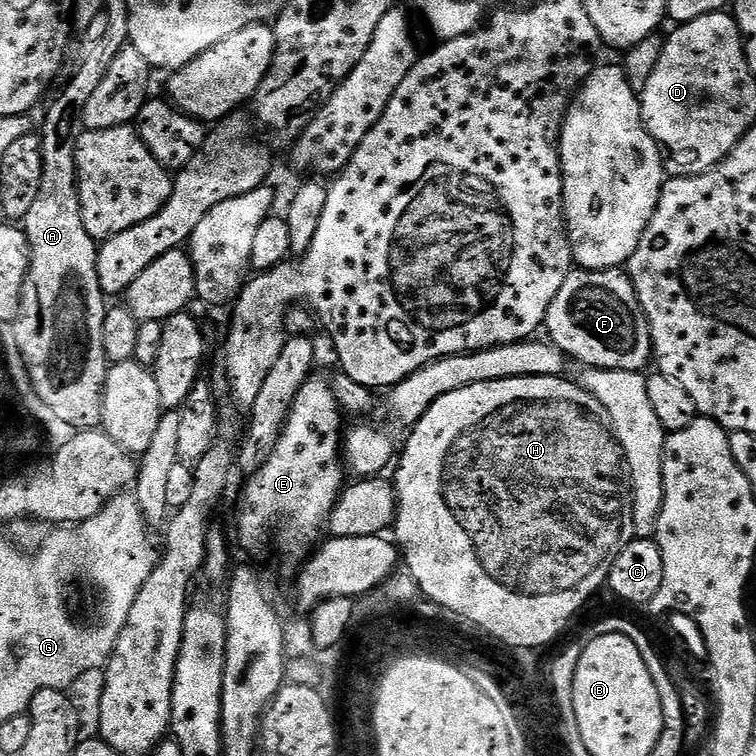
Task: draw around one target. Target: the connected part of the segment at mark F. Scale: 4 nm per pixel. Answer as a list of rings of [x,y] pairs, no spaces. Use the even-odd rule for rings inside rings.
[[[574,270],[562,282],[558,298],[548,311],[546,321],[547,339],[555,344],[565,357],[581,360],[581,365],[606,370],[626,370],[627,372],[644,372],[653,359],[652,331],[648,325],[642,306],[636,297],[632,281],[620,270]]]

